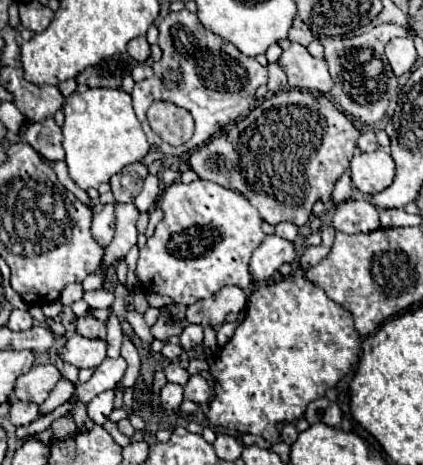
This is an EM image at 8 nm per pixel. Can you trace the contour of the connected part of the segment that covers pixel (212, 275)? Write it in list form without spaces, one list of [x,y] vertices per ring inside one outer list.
[[[194,180],[190,184],[174,182],[168,190],[164,190],[160,208],[164,212],[164,218],[156,226],[154,236],[148,238],[146,246],[140,250],[136,266],[136,276],[144,292],[158,292],[170,296],[174,302],[194,304],[202,298],[212,296],[222,286],[234,284],[240,288],[248,288],[252,284],[250,256],[262,242],[264,232],[260,228],[262,218],[258,210],[244,196],[206,180]]]

